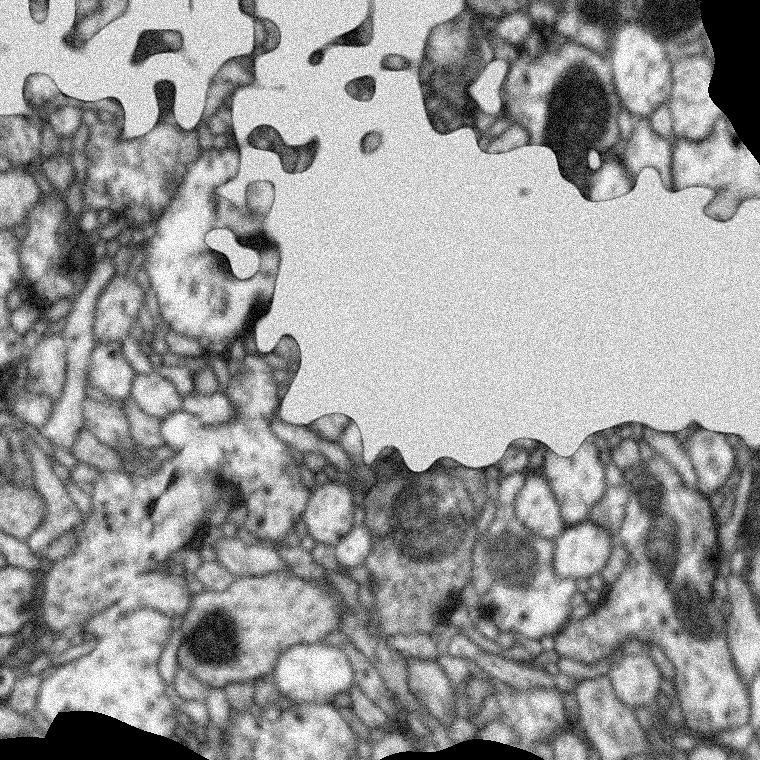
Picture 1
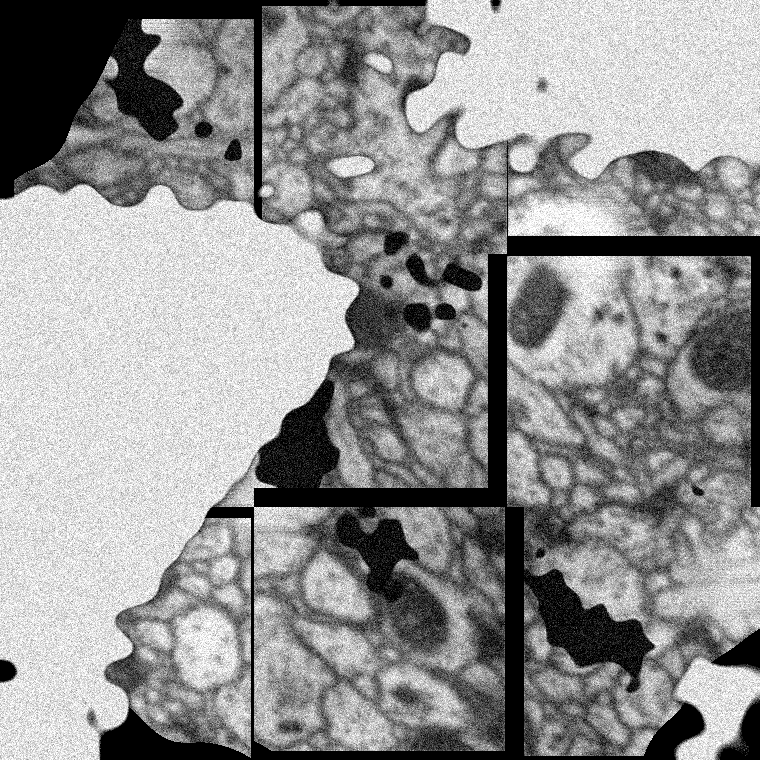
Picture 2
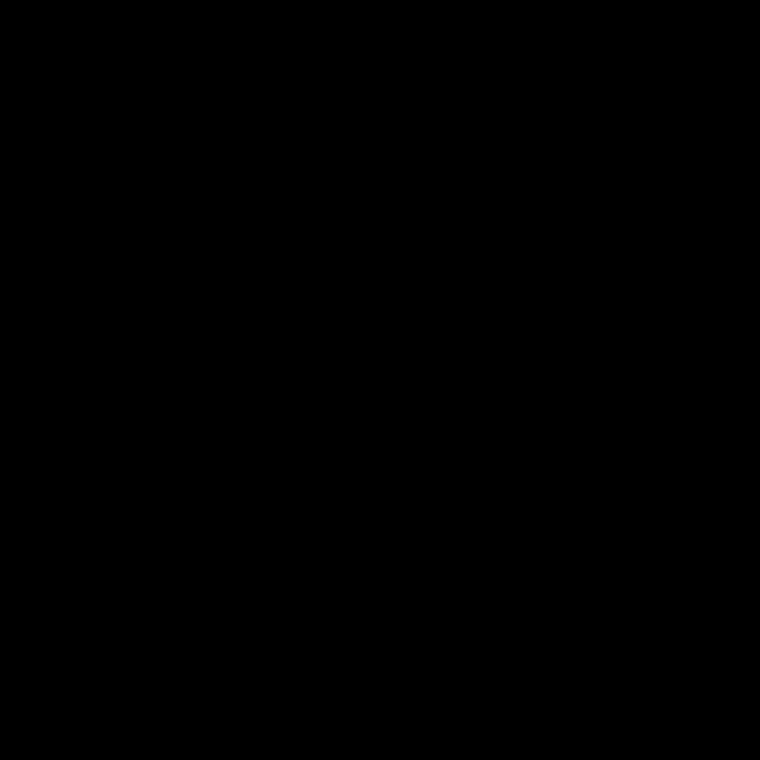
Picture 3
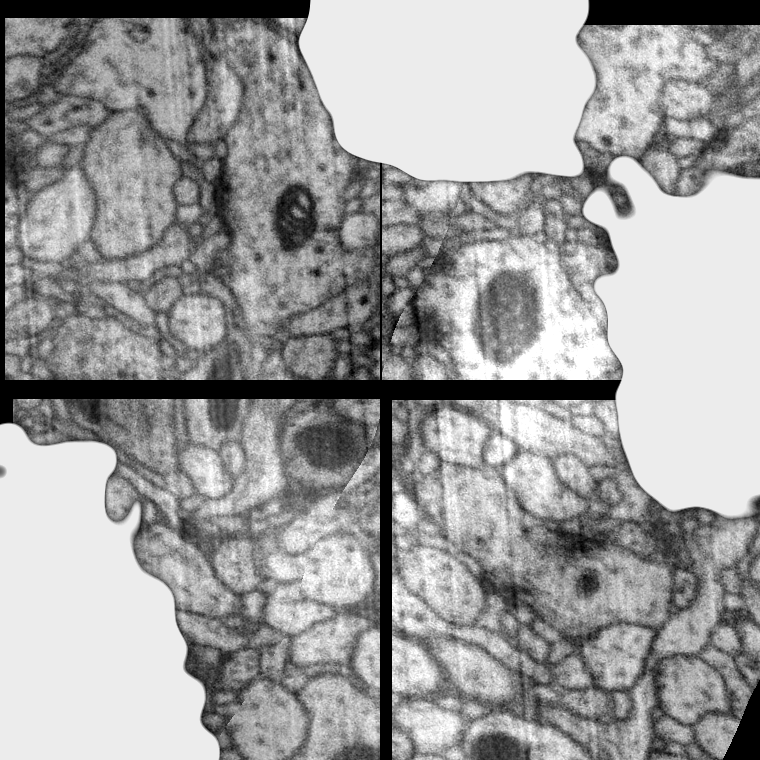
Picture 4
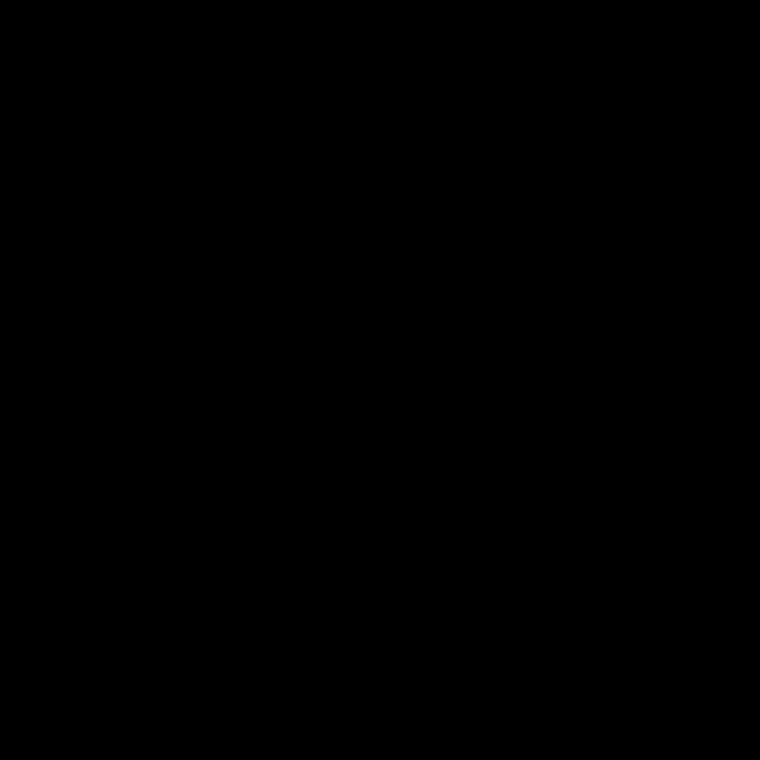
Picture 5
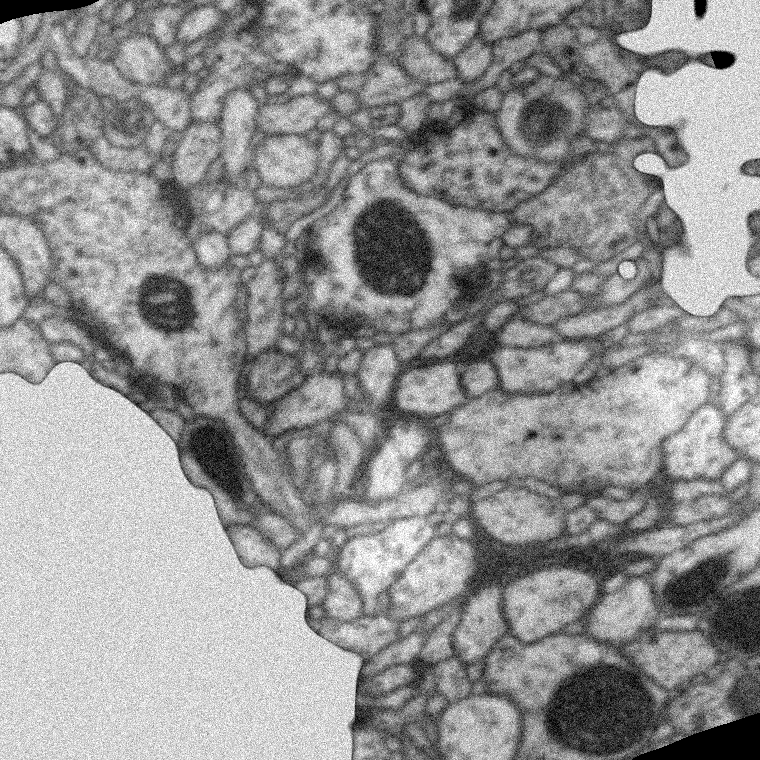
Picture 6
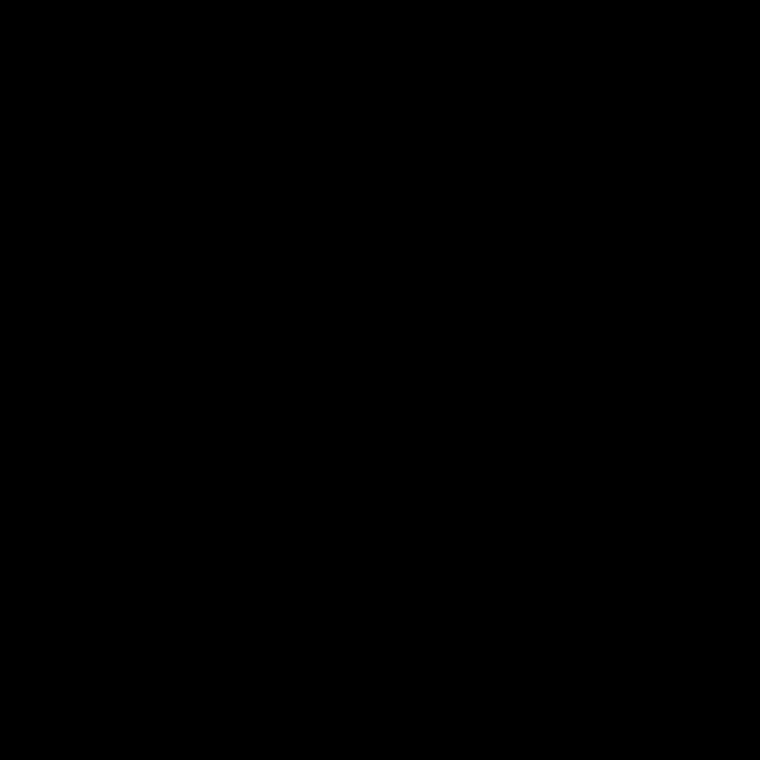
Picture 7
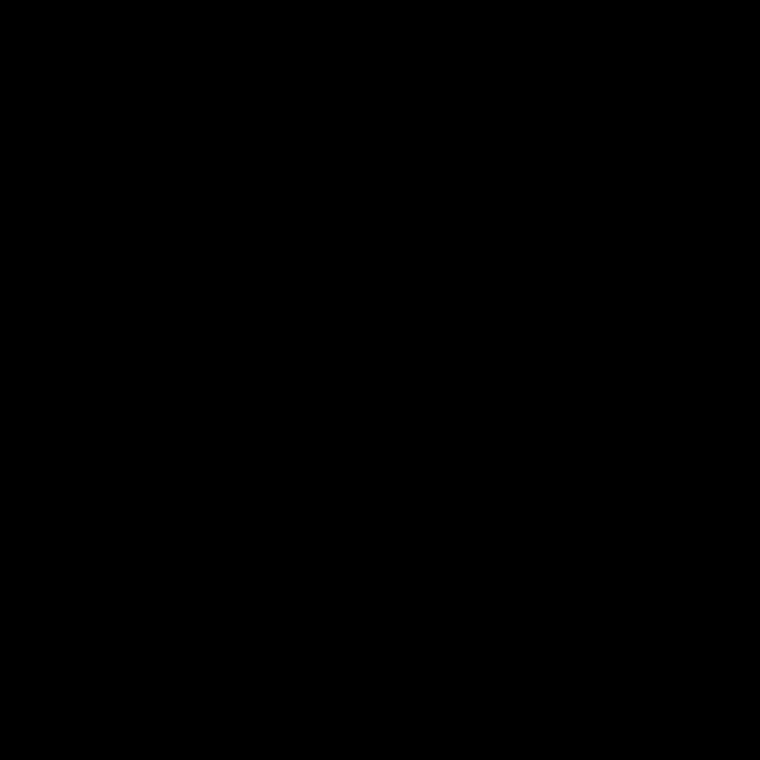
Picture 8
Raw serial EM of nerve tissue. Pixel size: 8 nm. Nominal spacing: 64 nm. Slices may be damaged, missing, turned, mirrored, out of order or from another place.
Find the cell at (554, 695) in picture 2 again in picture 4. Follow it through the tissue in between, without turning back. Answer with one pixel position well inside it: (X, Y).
(589, 703)

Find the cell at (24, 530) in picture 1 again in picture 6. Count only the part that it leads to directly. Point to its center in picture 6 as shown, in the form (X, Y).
(138, 159)

